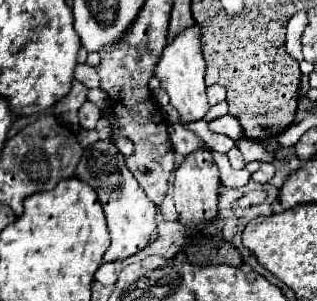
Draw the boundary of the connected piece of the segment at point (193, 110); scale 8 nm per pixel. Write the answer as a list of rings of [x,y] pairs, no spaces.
[[[195,22],[181,30],[173,40],[169,40],[155,64],[155,76],[161,82],[161,88],[169,94],[171,104],[179,110],[181,122],[193,122],[205,116],[209,104],[205,102],[205,58],[201,54],[201,26]]]

